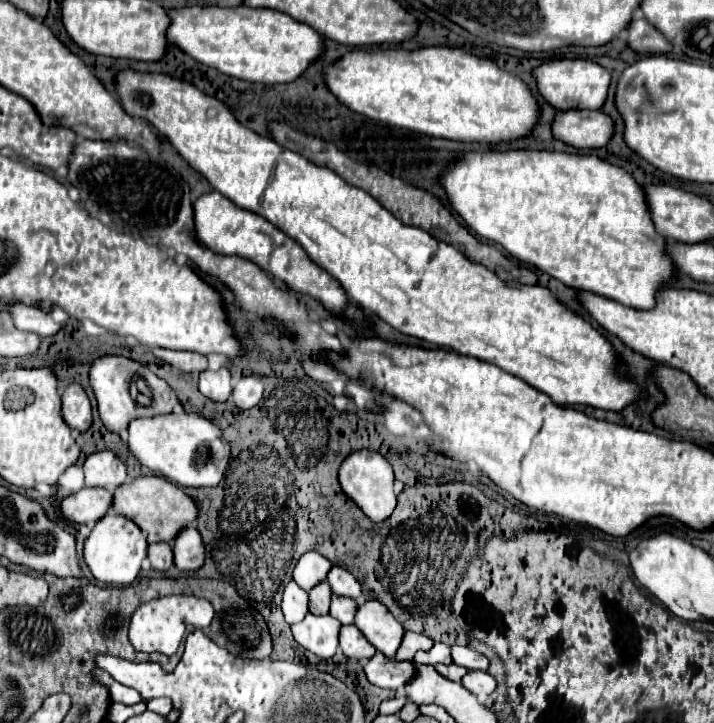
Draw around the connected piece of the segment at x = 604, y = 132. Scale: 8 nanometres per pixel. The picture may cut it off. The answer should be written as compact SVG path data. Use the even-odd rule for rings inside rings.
M558 111L552 121L552 135L578 149L604 147L612 137L612 119L602 111Z

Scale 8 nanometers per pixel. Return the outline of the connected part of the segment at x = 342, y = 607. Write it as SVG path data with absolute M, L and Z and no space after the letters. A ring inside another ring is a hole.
M332 595L332 603L330 603L330 615L336 617L342 625L354 623L354 613L356 613L356 601L350 597L342 597L342 595Z

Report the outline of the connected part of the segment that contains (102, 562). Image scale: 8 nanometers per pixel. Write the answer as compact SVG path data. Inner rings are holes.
M110 511L90 531L90 535L84 541L84 563L88 565L90 573L94 575L96 581L106 583L108 587L122 587L130 585L142 565L142 559L146 557L146 535L132 523L128 517L118 515Z

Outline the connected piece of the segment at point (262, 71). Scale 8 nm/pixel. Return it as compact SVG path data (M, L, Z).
M192 5L168 9L166 13L170 17L166 29L166 41L170 45L176 45L204 65L252 83L290 83L304 73L306 65L316 59L324 47L324 39L312 27L274 9Z

